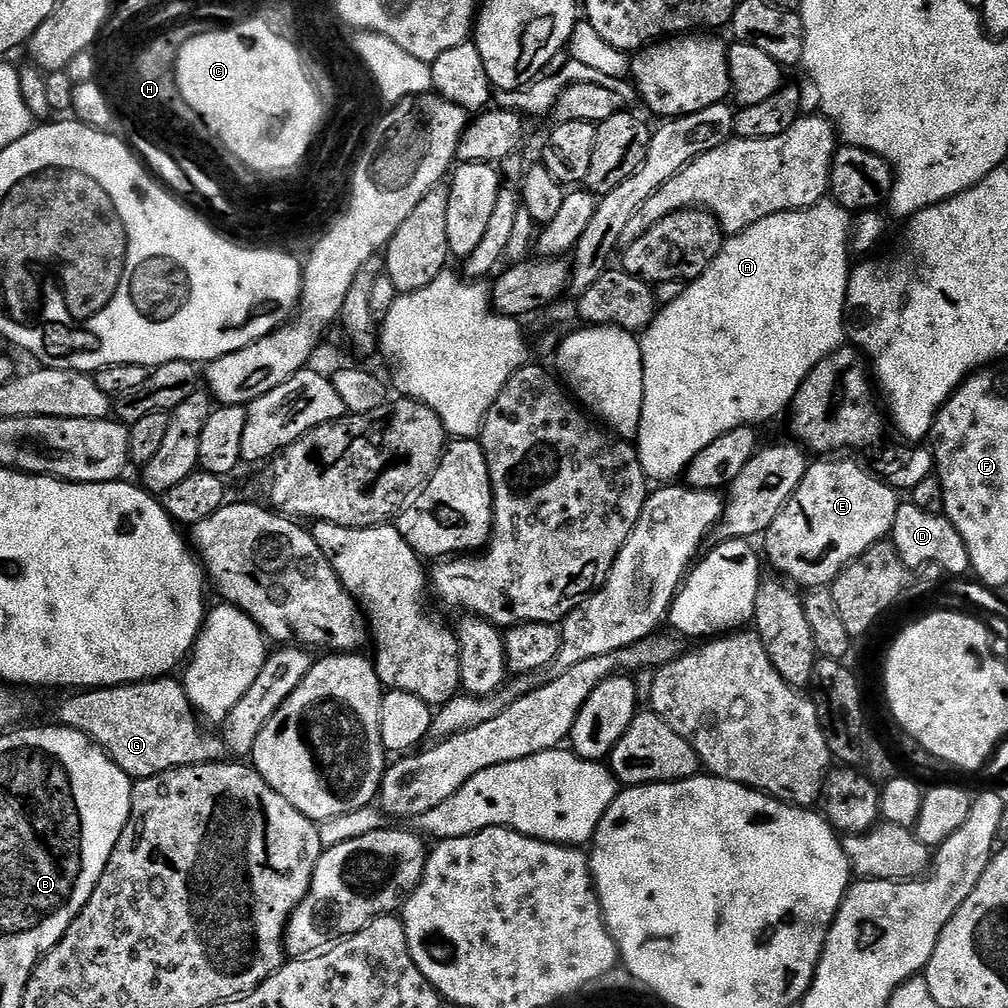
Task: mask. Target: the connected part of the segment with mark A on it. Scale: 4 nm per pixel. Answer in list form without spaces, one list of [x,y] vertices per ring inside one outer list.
[[[825,198],[819,204],[803,208],[797,212],[783,212],[782,214],[774,214],[770,218],[762,218],[762,222],[754,222],[754,226],[750,226],[746,230],[729,235],[724,242],[724,248],[718,254],[718,258],[714,258],[714,262],[710,262],[710,266],[704,273],[694,281],[687,283],[682,294],[678,294],[678,298],[674,298],[674,302],[663,305],[657,311],[656,316],[652,319],[652,323],[643,329],[642,335],[639,337],[640,349],[642,350],[642,366],[644,367],[644,405],[642,406],[642,422],[640,423],[640,433],[634,437],[636,450],[640,454],[642,462],[642,470],[649,481],[652,482],[672,482],[677,478],[683,477],[684,472],[690,466],[690,462],[701,452],[706,450],[706,446],[710,446],[710,442],[714,442],[714,438],[722,438],[722,434],[730,434],[730,430],[738,430],[739,428],[747,428],[749,426],[761,426],[767,420],[772,420],[780,411],[783,413],[785,409],[791,405],[792,400],[798,394],[798,390],[802,386],[802,382],[806,382],[806,378],[810,374],[810,370],[814,370],[814,366],[818,366],[818,362],[822,362],[822,358],[826,358],[831,352],[841,347],[846,340],[846,329],[844,326],[844,303],[846,302],[846,294],[848,293],[848,278],[850,275],[850,263],[848,264],[848,256],[850,257],[850,237],[852,235],[853,217],[846,211],[843,206],[837,204],[831,198]]]

